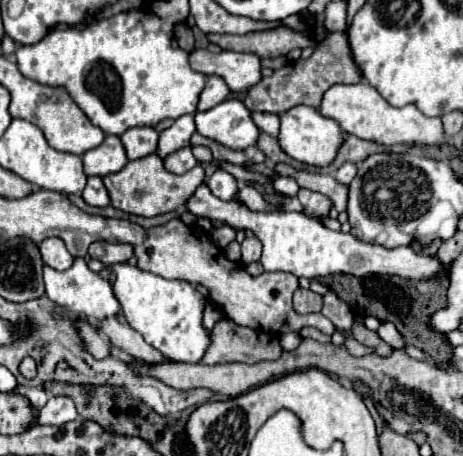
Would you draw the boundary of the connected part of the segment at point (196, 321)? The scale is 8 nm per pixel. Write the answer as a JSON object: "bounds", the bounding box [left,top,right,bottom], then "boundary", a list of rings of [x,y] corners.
{"bounds":[114,264,212,364],"boundary":[[[116,264],[114,296],[122,306],[122,314],[128,324],[142,334],[142,338],[160,350],[172,362],[200,364],[208,346],[212,344],[212,334],[202,326],[202,312],[206,298],[184,280],[164,280],[152,272],[140,270],[132,264]]]}

